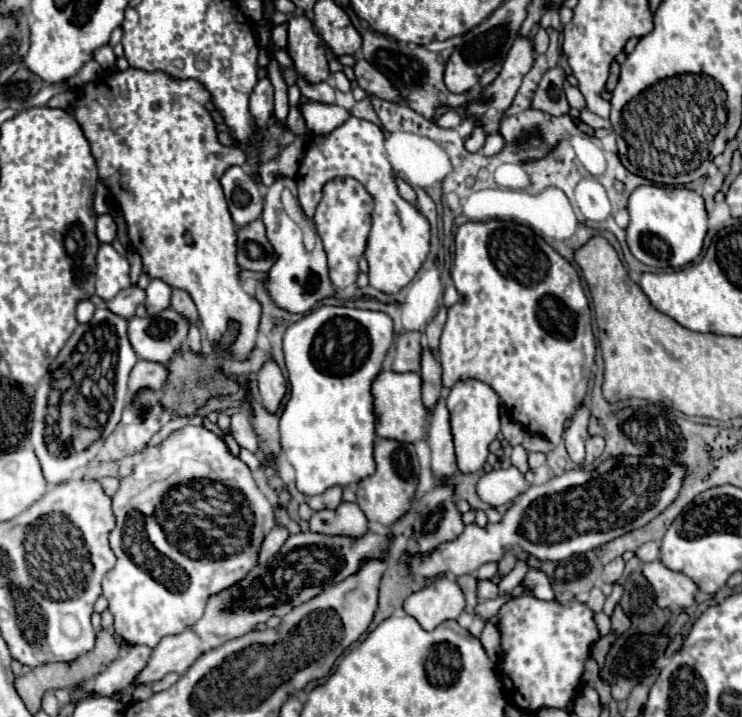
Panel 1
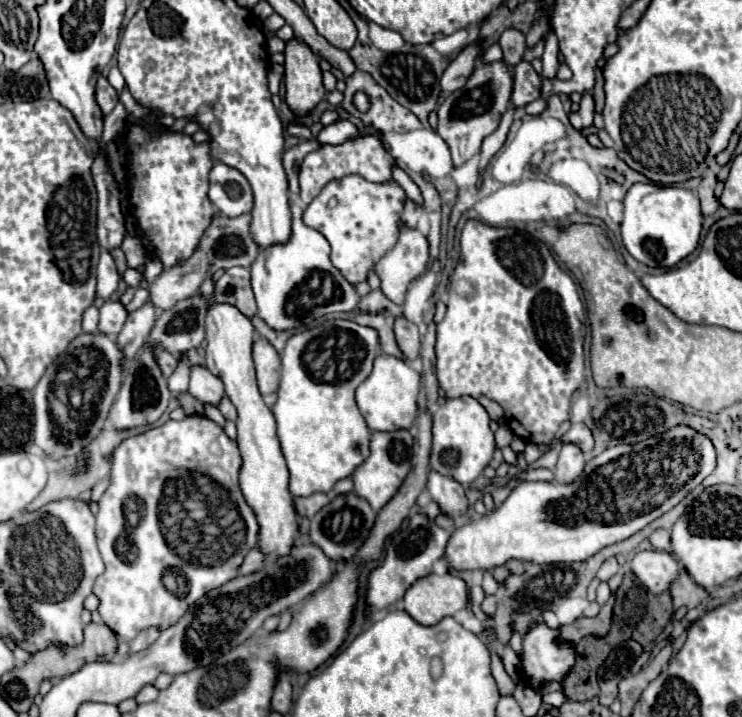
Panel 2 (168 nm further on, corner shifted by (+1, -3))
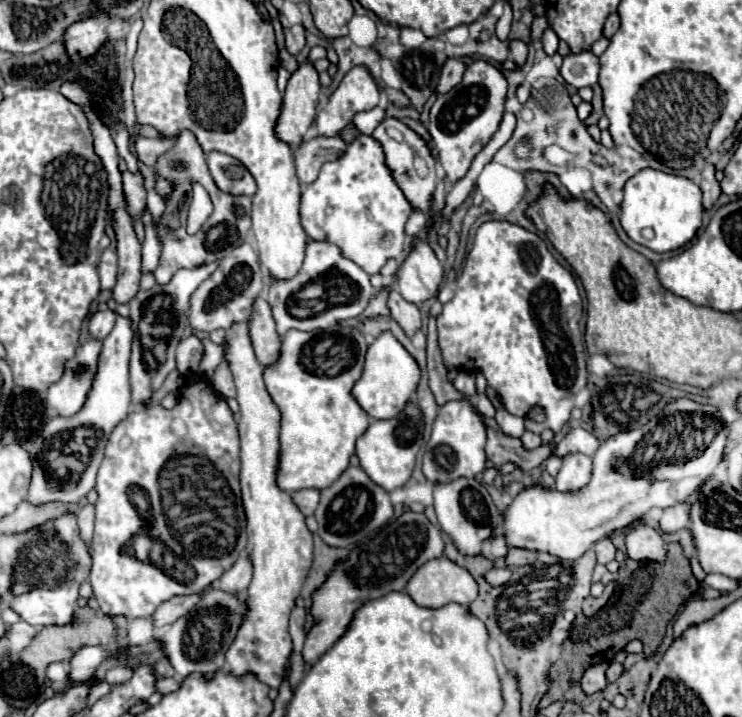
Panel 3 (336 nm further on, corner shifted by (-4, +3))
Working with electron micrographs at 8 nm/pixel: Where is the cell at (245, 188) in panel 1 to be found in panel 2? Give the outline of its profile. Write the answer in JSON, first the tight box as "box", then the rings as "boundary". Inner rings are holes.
{"box":[210,162,252,216],"boundary":[[[216,162],[210,170],[210,202],[224,216],[240,216],[252,210],[252,188],[248,180],[222,162]]]}

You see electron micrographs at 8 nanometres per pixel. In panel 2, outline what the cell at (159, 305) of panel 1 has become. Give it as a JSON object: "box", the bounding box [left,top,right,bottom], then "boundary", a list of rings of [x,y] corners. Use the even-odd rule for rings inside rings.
{"box":[116,302,156,366],"boundary":[[[152,302],[144,304],[140,310],[132,312],[126,318],[124,328],[116,336],[116,344],[124,354],[124,364],[122,366],[126,366],[134,358],[134,354],[142,348],[144,340],[148,340],[148,334],[150,334],[152,326],[154,326],[154,320],[156,318],[154,318]]]}

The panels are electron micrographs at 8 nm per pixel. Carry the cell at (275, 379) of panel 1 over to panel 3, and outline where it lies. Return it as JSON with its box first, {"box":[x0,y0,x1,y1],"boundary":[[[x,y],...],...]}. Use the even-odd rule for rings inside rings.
{"box":[249,296,281,366],"boundary":[[[261,296],[253,304],[253,318],[249,322],[249,334],[251,334],[257,360],[263,366],[277,364],[281,356],[281,336],[275,330],[269,304]]]}

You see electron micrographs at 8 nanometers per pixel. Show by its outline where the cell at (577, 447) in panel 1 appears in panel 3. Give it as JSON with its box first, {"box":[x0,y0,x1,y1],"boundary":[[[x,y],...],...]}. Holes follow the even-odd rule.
{"box":[555,454,591,490],"boundary":[[[567,454],[563,458],[563,466],[557,474],[555,488],[565,490],[579,490],[583,488],[591,478],[591,458],[585,454]]]}

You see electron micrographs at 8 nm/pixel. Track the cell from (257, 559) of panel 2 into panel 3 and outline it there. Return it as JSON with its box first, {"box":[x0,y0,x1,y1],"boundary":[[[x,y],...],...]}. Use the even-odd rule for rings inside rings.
{"box":[219,554,253,594],"boundary":[[[241,554],[241,558],[233,564],[233,568],[221,576],[219,588],[225,592],[243,594],[251,582],[251,578],[253,578],[253,564],[249,562],[249,558],[245,554]]]}

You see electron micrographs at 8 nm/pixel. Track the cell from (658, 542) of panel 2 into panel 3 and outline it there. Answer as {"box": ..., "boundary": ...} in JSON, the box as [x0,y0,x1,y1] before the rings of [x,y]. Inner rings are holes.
{"box":[659,504,689,532],"boundary":[[[675,504],[671,508],[665,508],[661,518],[659,518],[659,526],[663,532],[677,532],[689,526],[689,508],[685,504]]]}

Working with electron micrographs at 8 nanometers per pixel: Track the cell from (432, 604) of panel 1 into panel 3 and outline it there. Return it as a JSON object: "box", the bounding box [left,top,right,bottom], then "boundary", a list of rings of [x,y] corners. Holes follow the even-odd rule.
{"box":[405,558,477,608],"boundary":[[[449,558],[429,560],[413,574],[405,590],[413,602],[425,608],[441,608],[449,602],[467,606],[477,598],[477,582],[473,576]]]}

